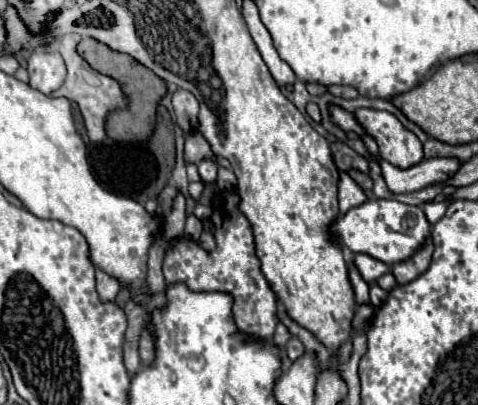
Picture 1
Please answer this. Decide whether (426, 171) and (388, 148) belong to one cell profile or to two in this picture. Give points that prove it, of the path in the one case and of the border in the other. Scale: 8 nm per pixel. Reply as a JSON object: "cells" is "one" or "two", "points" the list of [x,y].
{"cells":"two","points":[[382,159],[403,170],[420,164],[424,159]]}

